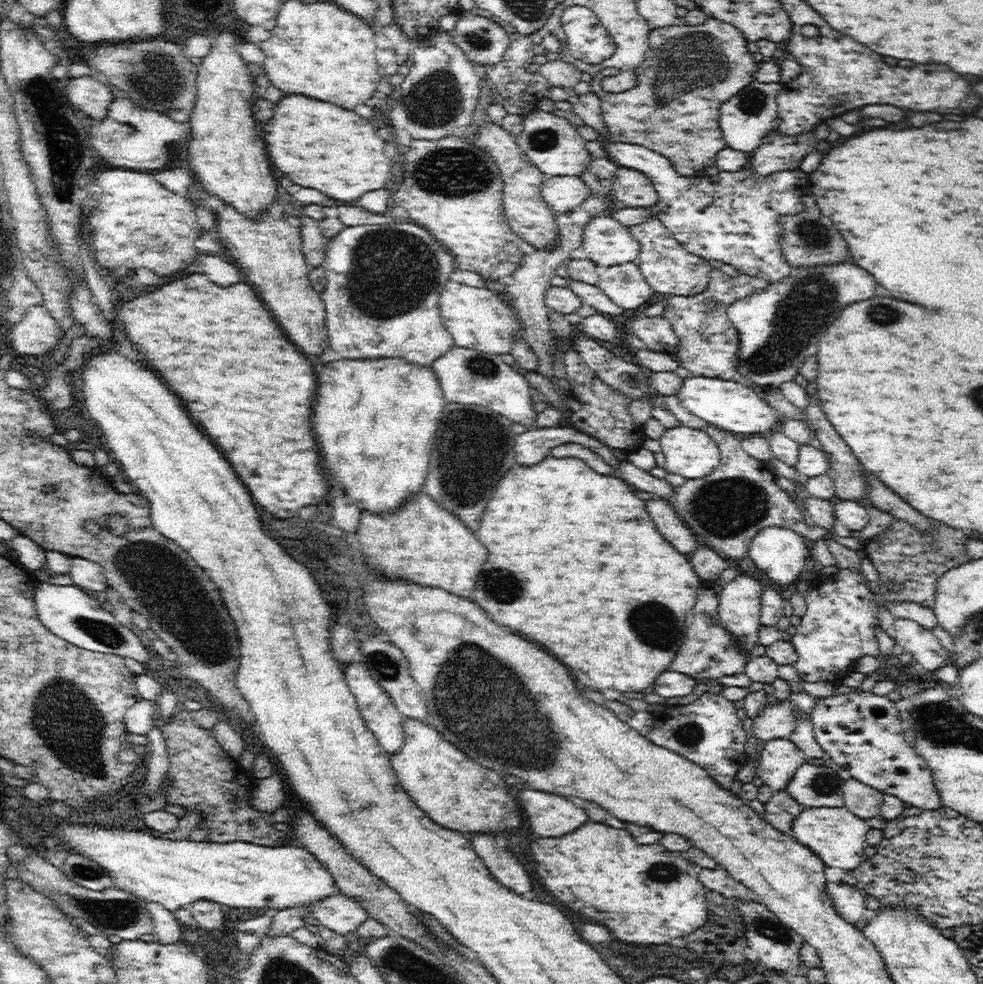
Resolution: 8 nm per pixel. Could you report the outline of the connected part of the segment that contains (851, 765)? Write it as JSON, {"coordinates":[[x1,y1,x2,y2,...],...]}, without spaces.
{"coordinates":[[852,690,848,693,833,694,825,698,815,697,811,712,814,737,825,750,826,757,832,759,840,769,848,770,851,776,880,790,884,794,893,794,911,806,926,810,936,810,942,806,940,793,934,785,932,769,922,756,918,755,912,743,911,736,907,735,898,715,898,709,886,695,876,695,871,691]]}

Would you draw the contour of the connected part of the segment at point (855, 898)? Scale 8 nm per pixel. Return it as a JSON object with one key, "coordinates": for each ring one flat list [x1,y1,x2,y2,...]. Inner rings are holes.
{"coordinates":[[827,882,825,885,835,911,844,920,854,924,863,917,862,912,866,910,868,894,862,888,848,882]]}

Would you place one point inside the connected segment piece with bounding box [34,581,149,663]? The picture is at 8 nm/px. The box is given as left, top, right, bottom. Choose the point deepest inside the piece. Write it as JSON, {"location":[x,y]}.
{"location":[68,611]}

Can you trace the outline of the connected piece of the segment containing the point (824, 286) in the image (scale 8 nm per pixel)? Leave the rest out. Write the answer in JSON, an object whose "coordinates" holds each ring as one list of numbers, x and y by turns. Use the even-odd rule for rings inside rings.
{"coordinates":[[854,262,818,264,794,268,788,278,780,280,778,284,770,284,764,292,734,302,728,307,727,313,739,336,740,360,737,364,737,373,763,389,779,387,782,382,794,380,806,358,816,354,820,338,824,336,826,328,834,322,834,318,840,314,840,310,852,302,876,296,879,285,870,272,856,266]]}

